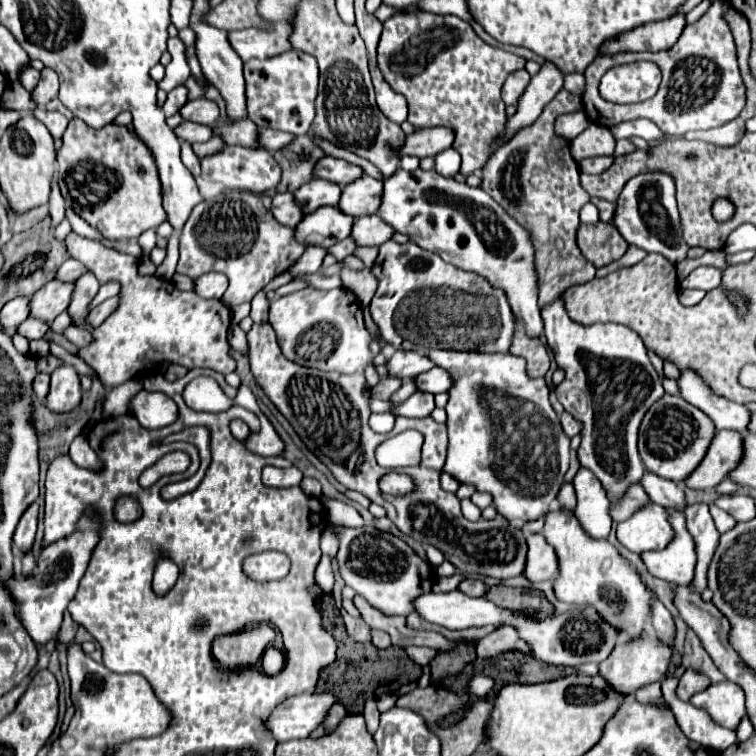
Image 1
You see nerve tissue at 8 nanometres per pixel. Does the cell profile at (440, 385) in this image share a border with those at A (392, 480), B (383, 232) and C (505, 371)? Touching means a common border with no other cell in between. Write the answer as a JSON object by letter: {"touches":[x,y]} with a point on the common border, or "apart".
{"A":"apart","B":"apart","C":{"touches":[447,373]}}

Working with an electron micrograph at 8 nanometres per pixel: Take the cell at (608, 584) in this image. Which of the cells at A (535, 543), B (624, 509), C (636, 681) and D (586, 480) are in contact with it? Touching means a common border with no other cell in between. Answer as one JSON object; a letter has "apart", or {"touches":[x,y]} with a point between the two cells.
{"A":{"touches":[553,550]},"B":"apart","C":{"touches":[633,639]},"D":{"touches":[584,531]}}

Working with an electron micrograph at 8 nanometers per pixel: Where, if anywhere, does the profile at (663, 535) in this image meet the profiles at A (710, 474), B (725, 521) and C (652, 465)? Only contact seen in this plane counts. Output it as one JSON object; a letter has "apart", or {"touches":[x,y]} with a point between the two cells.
{"A":"apart","B":"apart","C":"apart"}

